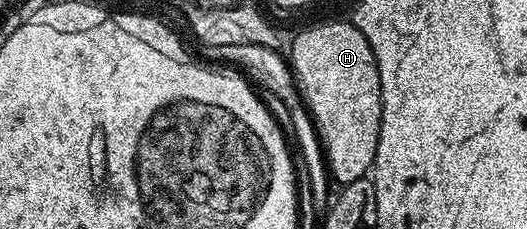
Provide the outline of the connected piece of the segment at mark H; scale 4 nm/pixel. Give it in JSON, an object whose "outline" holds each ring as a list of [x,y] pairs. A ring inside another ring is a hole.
{"outline":[[[349,20],[321,22],[318,26],[309,26],[306,30],[299,31],[293,42],[291,69],[295,75],[296,87],[308,107],[317,137],[320,138],[324,164],[332,181],[344,184],[366,177],[373,168],[381,131],[381,73],[371,44],[363,32],[359,32],[359,28]]]}

